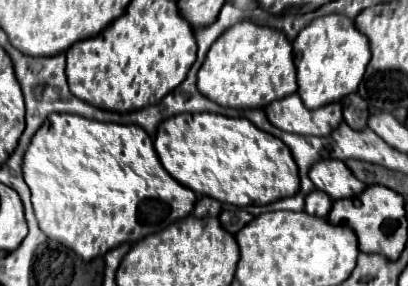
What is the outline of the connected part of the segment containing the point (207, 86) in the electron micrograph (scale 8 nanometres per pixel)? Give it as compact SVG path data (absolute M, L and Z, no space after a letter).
M242 21L224 31L210 47L198 71L198 89L218 105L234 109L264 109L276 99L298 91L292 43L272 27Z

